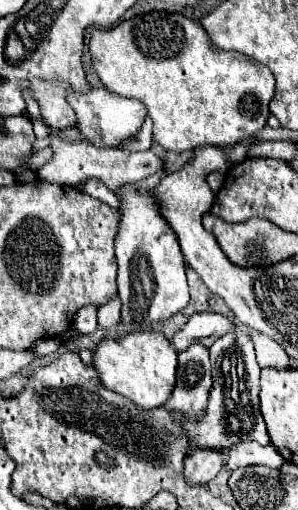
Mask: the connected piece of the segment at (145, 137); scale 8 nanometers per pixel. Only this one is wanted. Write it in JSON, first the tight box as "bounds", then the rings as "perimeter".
{"bounds":[124,117,152,151],"perimeter":[[[148,117],[148,119],[144,121],[140,133],[138,133],[124,149],[126,149],[126,151],[146,151],[146,149],[150,149],[150,145],[152,145],[152,121],[150,121],[150,117]]]}

